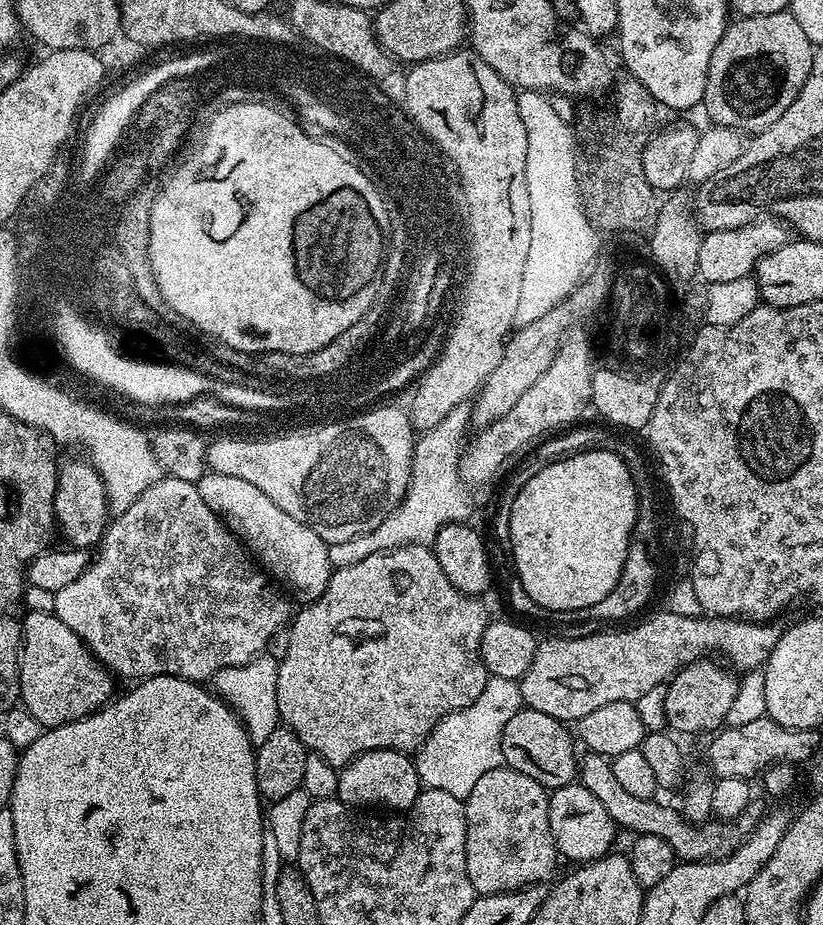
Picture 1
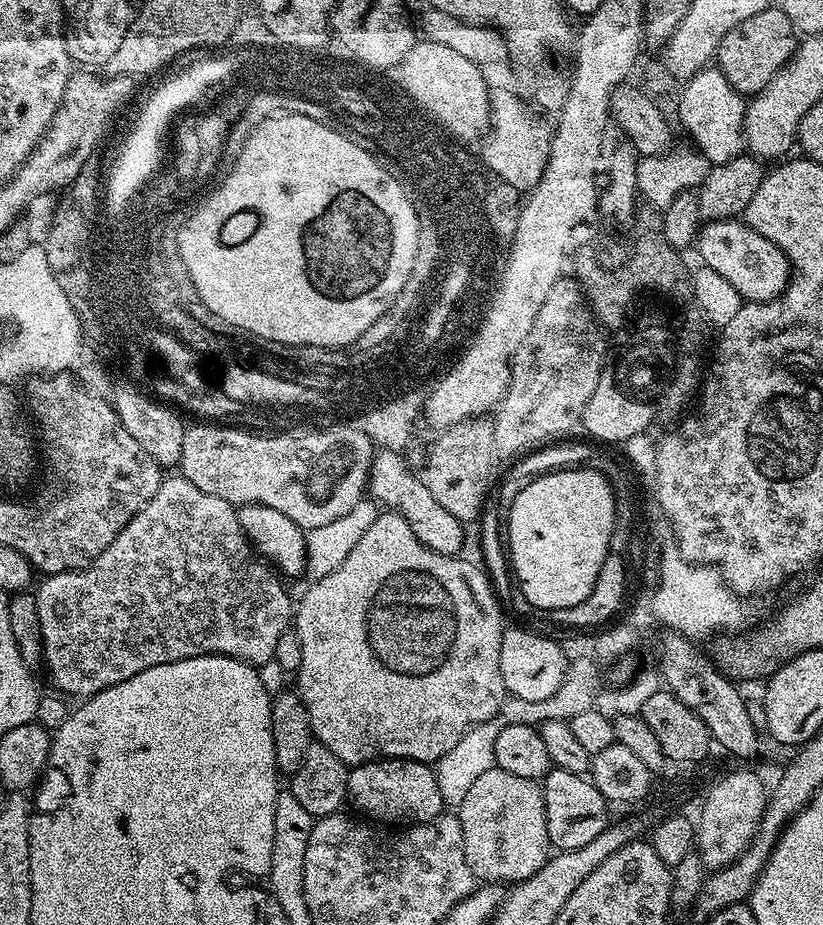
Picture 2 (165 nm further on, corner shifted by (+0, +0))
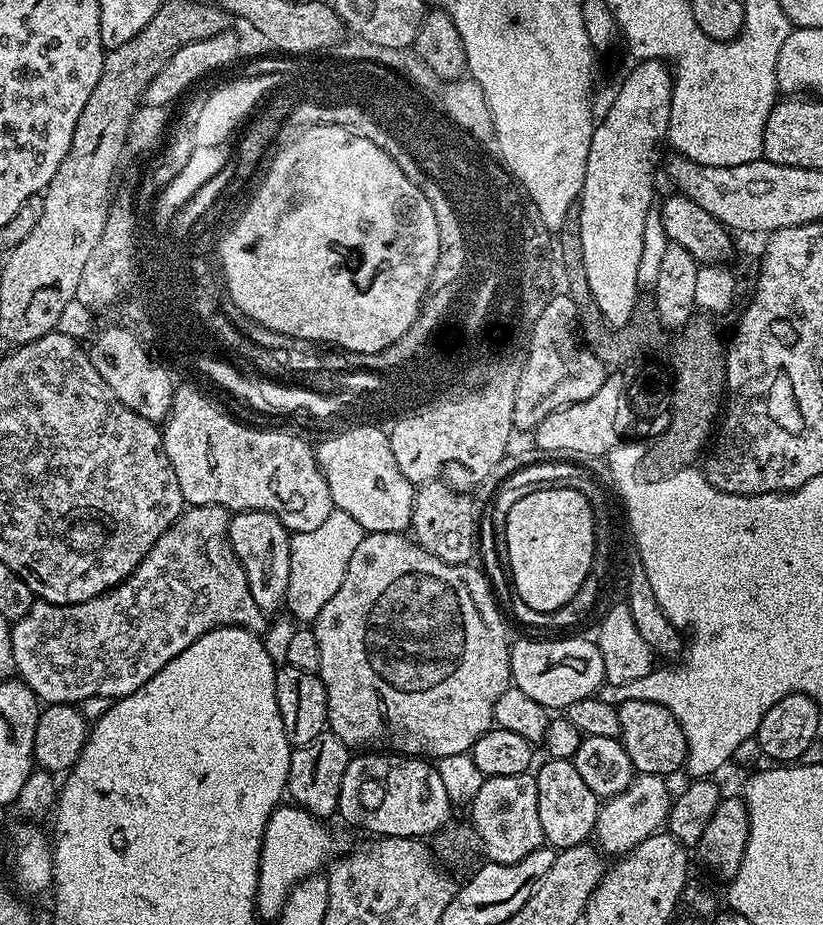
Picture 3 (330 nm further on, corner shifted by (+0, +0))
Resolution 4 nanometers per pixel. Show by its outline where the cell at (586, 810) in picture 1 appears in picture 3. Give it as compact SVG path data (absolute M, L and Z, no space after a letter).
M551 758L545 761L545 764L540 769L537 767L534 772L538 786L538 818L542 822L542 834L545 841L557 850L589 843L596 830L596 819L602 803L601 797L596 796L594 790L590 790L590 786L586 786L586 781L578 775L578 770L572 761Z

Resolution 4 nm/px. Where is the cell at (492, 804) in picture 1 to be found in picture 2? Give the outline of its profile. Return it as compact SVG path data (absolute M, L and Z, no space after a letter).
M497 767L486 770L486 774L478 774L478 779L470 786L466 798L462 798L458 815L466 862L477 881L499 882L511 886L518 880L530 878L530 874L538 874L538 870L542 870L542 866L547 862L550 845L546 830L544 789L537 781L518 778L518 774L510 774Z

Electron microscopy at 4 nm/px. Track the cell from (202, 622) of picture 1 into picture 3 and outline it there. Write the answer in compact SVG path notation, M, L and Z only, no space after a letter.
M197 504L185 507L180 517L160 535L158 542L154 542L154 546L148 551L146 558L142 558L139 566L121 584L114 586L109 592L103 592L100 596L77 604L51 604L45 600L37 599L36 603L30 606L27 614L11 625L13 662L19 679L28 684L37 700L45 705L79 705L80 700L92 700L95 696L119 698L129 696L131 692L138 690L138 686L150 682L150 678L154 678L154 674L158 674L158 670L162 670L162 666L166 666L166 662L178 658L178 654L182 654L182 650L186 650L191 644L198 642L198 638L202 638L202 634L206 634L210 630L215 628L245 628L257 634L263 633L266 628L266 614L259 608L258 603L254 602L250 586L247 585L246 574L232 549L231 540L228 537L229 519L229 509L219 508L217 504Z

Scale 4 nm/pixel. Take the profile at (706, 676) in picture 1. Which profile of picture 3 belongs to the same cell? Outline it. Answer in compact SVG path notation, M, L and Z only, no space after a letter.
M633 698L622 702L618 706L618 722L620 723L619 741L624 745L626 754L630 754L630 762L633 769L641 776L671 777L671 772L676 772L685 767L688 759L688 747L686 746L686 734L666 710L666 706L659 699L654 702L642 702L639 698Z

